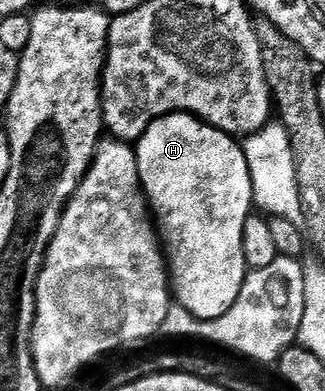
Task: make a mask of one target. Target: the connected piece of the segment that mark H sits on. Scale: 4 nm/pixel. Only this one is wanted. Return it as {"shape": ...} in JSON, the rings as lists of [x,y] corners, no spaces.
{"shape":[[[171,113],[150,123],[134,148],[140,185],[144,188],[158,230],[175,300],[203,321],[226,315],[238,299],[242,283],[250,272],[242,251],[242,231],[246,219],[253,216],[254,202],[250,167],[246,163],[243,144],[231,133],[207,125],[193,113]]]}

